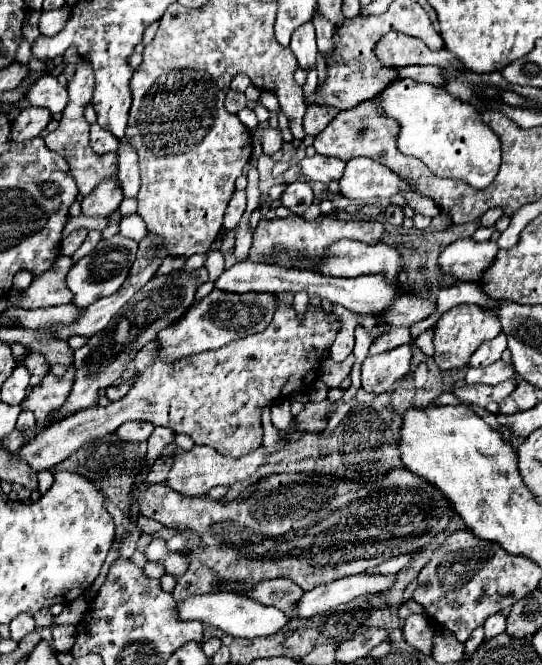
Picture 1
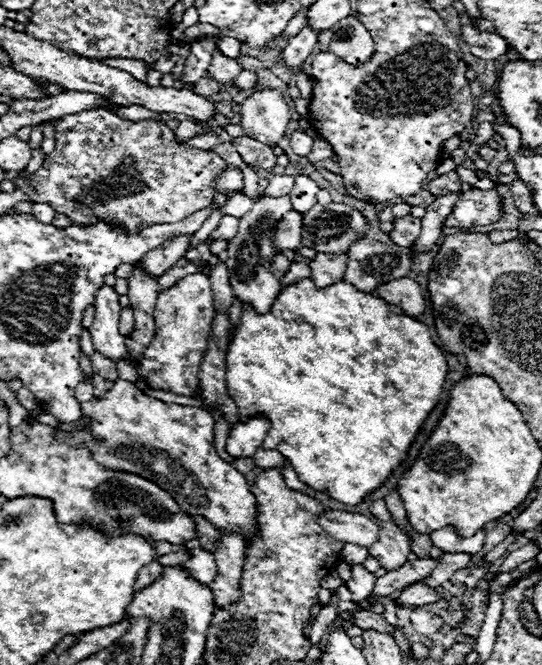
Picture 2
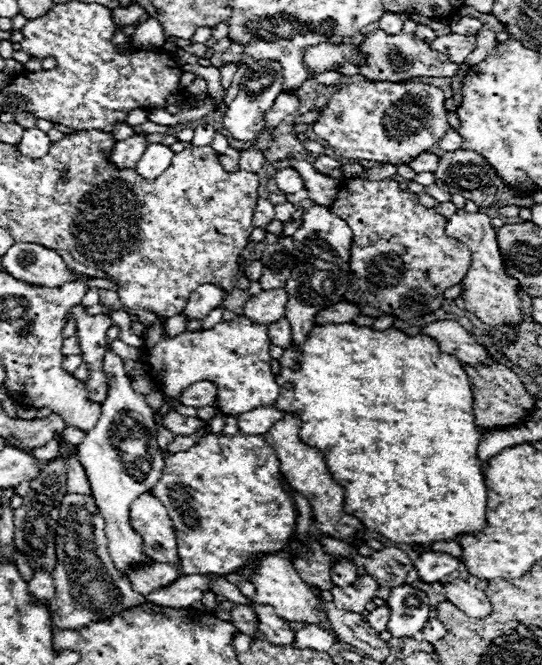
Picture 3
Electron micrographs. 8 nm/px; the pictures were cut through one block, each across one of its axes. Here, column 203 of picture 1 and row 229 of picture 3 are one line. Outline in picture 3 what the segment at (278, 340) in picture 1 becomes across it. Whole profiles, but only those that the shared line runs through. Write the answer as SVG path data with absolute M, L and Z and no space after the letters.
M346 178L340 186L336 200L330 204L330 212L350 224L354 238L350 248L350 268L352 268L352 298L360 298L370 304L370 310L362 310L366 316L392 314L398 320L418 318L438 310L444 302L442 292L450 286L460 284L470 268L472 252L466 244L456 238L446 236L446 218L436 214L434 208L424 208L416 194L400 190L396 180L370 182L366 178Z

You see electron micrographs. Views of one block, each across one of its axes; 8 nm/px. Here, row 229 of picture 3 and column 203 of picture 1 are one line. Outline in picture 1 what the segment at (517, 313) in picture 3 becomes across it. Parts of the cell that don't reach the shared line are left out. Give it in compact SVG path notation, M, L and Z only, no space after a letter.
M168 444L164 448L164 454L172 454L172 452L176 454L176 462L174 462L174 466L172 466L166 482L168 482L168 486L172 490L176 490L182 496L204 496L208 490L212 490L216 486L232 486L234 482L248 480L270 458L270 454L266 454L264 446L258 446L256 450L252 450L250 454L246 454L244 458L222 456L222 454L218 454L218 450L214 450L210 446L194 446L190 452L182 452L176 444Z

